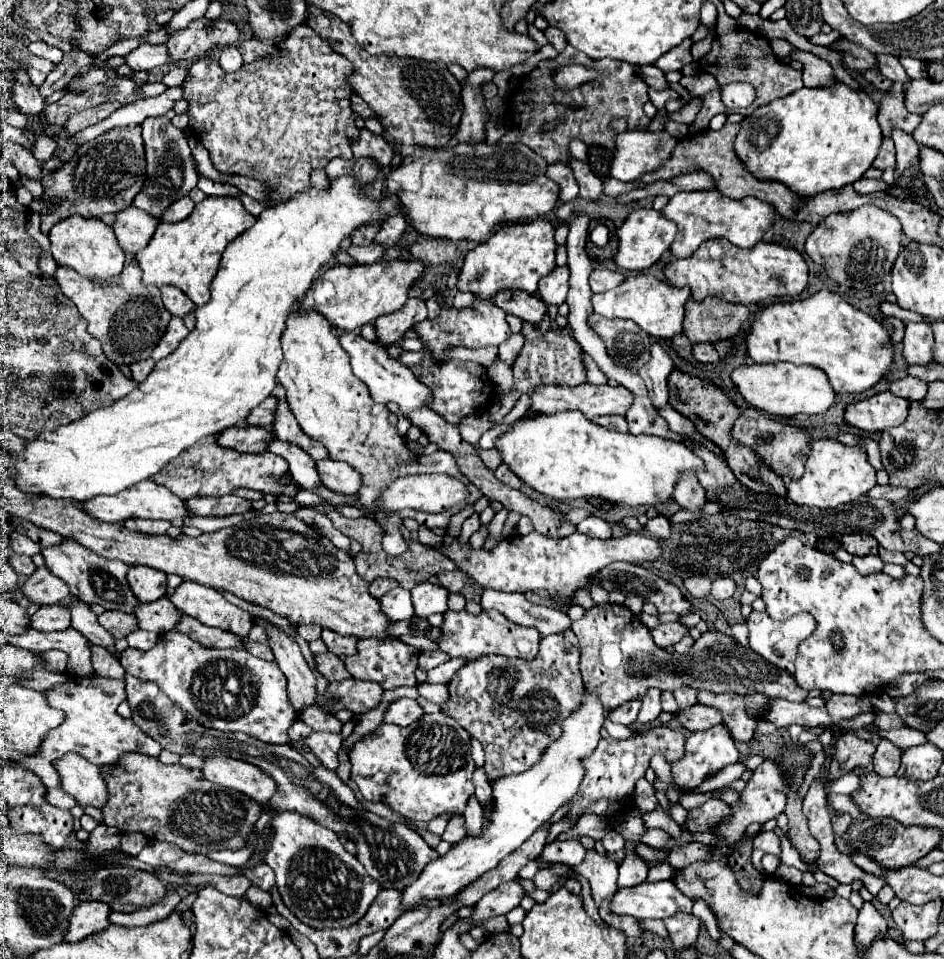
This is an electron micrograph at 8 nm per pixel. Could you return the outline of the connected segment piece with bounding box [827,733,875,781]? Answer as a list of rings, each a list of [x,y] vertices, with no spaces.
[[[845,733],[843,737],[839,737],[835,747],[837,749],[831,759],[831,767],[827,775],[829,781],[843,777],[845,773],[853,771],[855,767],[867,767],[875,753],[875,745],[859,739],[855,733]]]

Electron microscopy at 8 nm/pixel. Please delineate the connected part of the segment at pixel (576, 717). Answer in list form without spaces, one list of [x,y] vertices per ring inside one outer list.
[[[585,691],[583,703],[573,715],[563,721],[561,737],[547,747],[543,757],[525,773],[507,775],[493,781],[493,813],[487,817],[487,825],[479,835],[465,837],[455,843],[443,857],[427,863],[425,871],[419,879],[403,891],[403,905],[415,909],[423,899],[439,899],[441,895],[457,895],[463,887],[477,881],[483,873],[499,865],[501,859],[519,849],[543,823],[551,819],[551,815],[571,801],[581,785],[585,775],[583,759],[591,755],[601,739],[599,729],[605,721],[603,703]]]

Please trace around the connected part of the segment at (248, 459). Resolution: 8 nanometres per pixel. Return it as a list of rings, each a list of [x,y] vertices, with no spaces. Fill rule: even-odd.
[[[211,435],[207,439],[199,439],[199,443],[195,443],[195,447],[189,447],[187,451],[183,451],[183,455],[179,455],[171,463],[167,463],[167,467],[163,467],[163,471],[159,471],[159,475],[153,475],[153,479],[155,479],[155,483],[163,483],[163,487],[167,487],[171,493],[179,495],[181,499],[205,497],[205,495],[227,495],[241,487],[255,489],[261,493],[273,493],[273,495],[285,493],[285,495],[295,497],[293,485],[285,487],[277,481],[279,475],[287,475],[287,473],[289,473],[289,467],[283,457],[267,453],[267,451],[259,453],[259,455],[249,455],[249,453],[225,449],[225,447],[217,445],[215,435]]]

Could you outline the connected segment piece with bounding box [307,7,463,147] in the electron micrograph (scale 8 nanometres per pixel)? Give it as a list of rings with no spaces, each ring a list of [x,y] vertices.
[[[309,7],[307,25],[323,37],[333,51],[347,57],[355,73],[349,77],[351,87],[361,95],[377,115],[383,115],[383,127],[393,135],[401,145],[421,143],[425,147],[445,147],[449,143],[451,121],[459,121],[463,115],[461,103],[461,85],[439,63],[407,59],[407,57],[389,57],[389,55],[369,55],[359,47],[351,35],[347,23],[339,21],[335,15]]]

